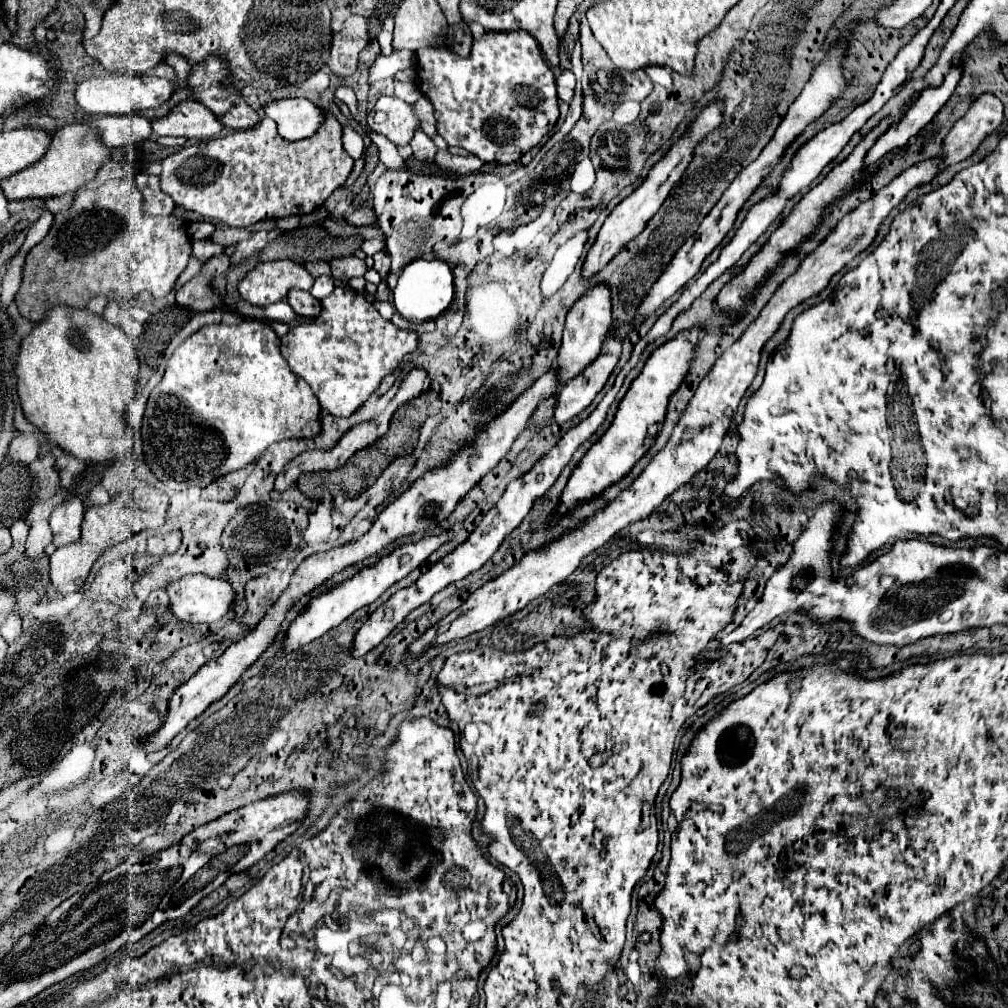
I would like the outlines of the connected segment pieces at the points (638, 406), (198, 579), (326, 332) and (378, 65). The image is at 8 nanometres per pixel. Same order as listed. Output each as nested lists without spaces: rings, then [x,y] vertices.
[[[691,326],[687,330],[681,330],[673,340],[659,346],[647,358],[641,374],[633,380],[631,388],[621,400],[611,426],[591,446],[591,450],[581,458],[581,462],[573,470],[561,494],[561,504],[557,508],[557,514],[567,514],[567,510],[573,510],[579,502],[601,494],[607,486],[621,480],[625,474],[629,474],[635,462],[653,446],[657,434],[661,432],[669,398],[679,390],[679,386],[685,382],[689,374],[689,366],[691,366],[691,360],[695,358],[695,348],[699,344],[701,332],[705,332],[705,326]]]
[[[187,574],[175,582],[169,582],[165,592],[169,596],[169,610],[173,612],[173,616],[189,624],[213,624],[221,620],[227,614],[229,604],[233,602],[233,596],[235,596],[227,580],[211,578],[207,574]]]
[[[337,282],[331,296],[321,300],[321,314],[311,324],[291,326],[291,330],[281,338],[281,352],[289,362],[289,368],[301,376],[315,396],[319,398],[321,408],[333,416],[351,416],[357,408],[363,406],[367,396],[379,386],[381,378],[393,372],[405,354],[417,348],[417,332],[401,330],[389,320],[383,320],[375,306],[365,298],[365,294],[355,292],[345,282]]]
[[[393,52],[389,56],[379,56],[375,64],[369,70],[369,84],[375,84],[377,80],[383,80],[387,76],[395,76],[399,70],[413,68],[415,66],[415,52]]]

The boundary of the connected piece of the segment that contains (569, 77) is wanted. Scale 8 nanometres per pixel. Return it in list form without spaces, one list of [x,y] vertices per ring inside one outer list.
[[[565,70],[563,74],[559,74],[557,78],[557,92],[561,100],[571,100],[573,98],[573,90],[575,90],[575,76],[571,70]]]

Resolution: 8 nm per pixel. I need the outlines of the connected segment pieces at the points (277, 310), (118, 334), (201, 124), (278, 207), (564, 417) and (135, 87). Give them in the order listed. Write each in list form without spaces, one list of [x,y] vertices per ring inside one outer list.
[[[281,300],[279,304],[269,304],[267,308],[263,308],[263,312],[267,320],[277,320],[285,324],[289,324],[295,318],[295,312],[291,312],[291,306],[285,300]]]
[[[115,300],[107,304],[103,316],[93,314],[87,308],[73,308],[69,304],[55,306],[39,324],[35,324],[31,334],[23,338],[15,364],[17,392],[25,418],[45,432],[57,446],[87,462],[131,456],[131,428],[125,420],[125,410],[135,396],[139,358],[133,342],[119,326],[115,326],[119,324],[121,312],[123,306]]]
[[[195,100],[179,102],[163,118],[153,120],[153,132],[157,136],[187,136],[209,140],[223,130],[223,124],[215,120],[209,108],[203,108]]]
[[[263,118],[251,130],[213,138],[167,156],[159,178],[163,192],[181,208],[245,228],[267,218],[313,212],[335,188],[345,184],[351,168],[353,158],[345,152],[341,138],[325,138],[325,126],[305,140],[287,142],[279,136],[275,122]]]
[[[603,354],[597,360],[593,360],[593,364],[589,364],[589,368],[585,368],[581,374],[571,378],[561,388],[561,392],[557,396],[555,412],[553,412],[553,418],[557,424],[571,420],[573,416],[583,412],[595,400],[597,392],[605,386],[607,378],[611,376],[617,360],[619,360],[619,356]]]
[[[117,74],[107,78],[91,78],[77,86],[75,98],[79,108],[89,116],[123,116],[123,114],[137,114],[149,108],[155,108],[169,100],[171,84],[157,76],[135,76],[135,74]]]

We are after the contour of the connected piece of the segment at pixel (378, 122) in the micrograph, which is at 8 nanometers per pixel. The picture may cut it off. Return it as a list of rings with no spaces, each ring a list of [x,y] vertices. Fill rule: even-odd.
[[[397,96],[379,98],[373,110],[367,114],[367,124],[373,132],[389,138],[397,148],[407,146],[419,126],[411,106]]]

